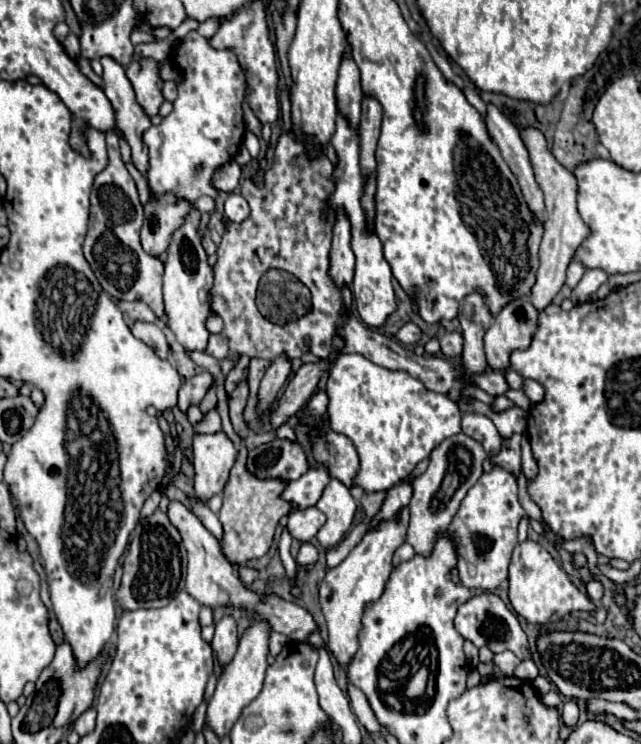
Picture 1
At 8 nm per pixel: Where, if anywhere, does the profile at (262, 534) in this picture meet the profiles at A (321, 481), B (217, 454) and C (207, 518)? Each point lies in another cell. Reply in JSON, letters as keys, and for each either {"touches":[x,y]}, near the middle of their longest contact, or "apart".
{"A":{"touches":[288,500]},"B":{"touches":[229,475]},"C":{"touches":[222,526]}}

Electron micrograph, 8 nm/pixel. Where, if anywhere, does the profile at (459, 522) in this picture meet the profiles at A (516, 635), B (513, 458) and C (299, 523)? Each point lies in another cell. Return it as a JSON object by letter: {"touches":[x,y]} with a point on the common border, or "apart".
{"A":{"touches":[483,591]},"B":{"touches":[506,470]},"C":"apart"}

